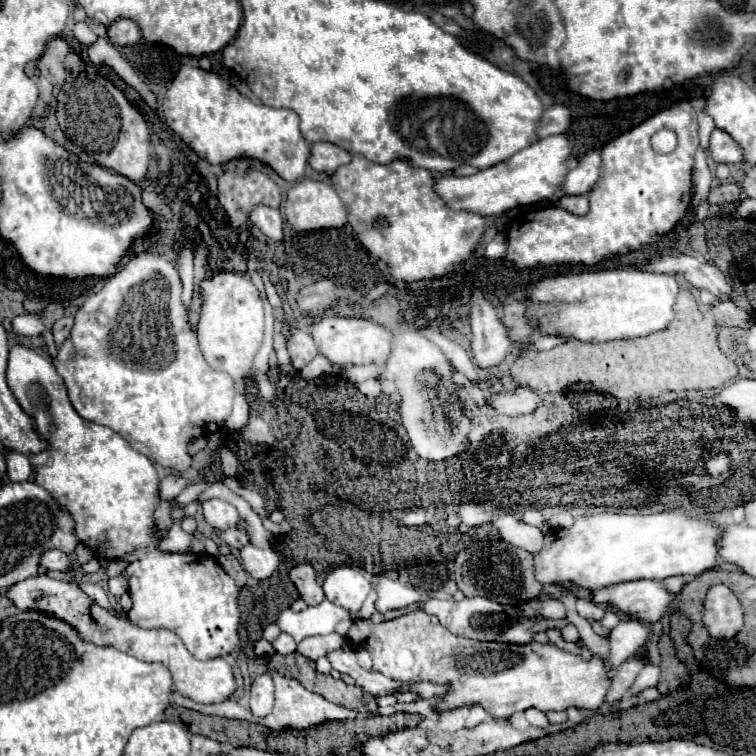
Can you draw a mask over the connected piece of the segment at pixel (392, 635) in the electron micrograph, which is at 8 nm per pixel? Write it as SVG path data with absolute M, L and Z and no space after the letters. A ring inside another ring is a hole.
M424 610L406 614L390 622L378 622L378 624L370 620L352 620L352 626L348 628L346 638L354 650L370 652L374 660L374 668L392 680L418 680L418 682L446 684L450 690L442 698L438 698L440 702L436 704L436 712L482 706L490 714L490 718L510 720L516 712L524 712L528 708L538 708L542 712L568 710L572 706L596 710L604 702L604 696L610 688L610 682L606 680L608 668L598 658L584 660L582 656L568 654L550 642L548 644L530 642L524 646L512 646L512 644L478 642L478 640L460 638L448 632L444 626L432 624L430 616Z

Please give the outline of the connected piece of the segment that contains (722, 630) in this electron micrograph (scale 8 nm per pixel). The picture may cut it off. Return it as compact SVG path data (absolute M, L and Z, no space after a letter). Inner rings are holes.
M712 586L706 594L704 624L712 638L734 638L742 628L742 608L728 586Z

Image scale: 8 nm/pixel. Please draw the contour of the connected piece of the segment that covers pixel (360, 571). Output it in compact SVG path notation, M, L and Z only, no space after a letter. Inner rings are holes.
M338 566L334 568L322 588L330 602L344 606L348 610L358 610L364 602L364 598L370 592L370 576L364 568L352 568L352 566Z

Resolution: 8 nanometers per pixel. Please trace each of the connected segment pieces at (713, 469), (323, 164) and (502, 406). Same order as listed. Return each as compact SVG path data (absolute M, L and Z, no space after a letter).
M716 454L716 456L708 456L706 458L706 468L712 476L726 476L730 470L730 460L726 454Z
M314 142L312 150L310 150L310 166L316 172L324 172L328 176L332 176L332 172L336 172L338 166L344 166L352 160L350 152L346 152L344 148L330 144L330 142Z
M516 386L514 390L492 394L492 398L488 400L488 404L492 404L492 408L498 410L498 412L502 412L502 414L520 416L520 414L534 412L536 406L542 404L542 398L536 392L532 392L530 388Z

